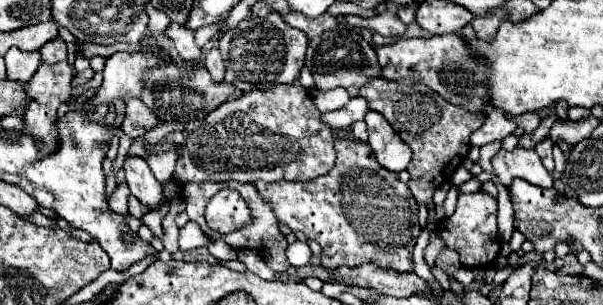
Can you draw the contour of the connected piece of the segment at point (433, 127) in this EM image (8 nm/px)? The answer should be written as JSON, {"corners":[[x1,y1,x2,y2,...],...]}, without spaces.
{"corners":[[376,77,360,87,360,95,366,97,372,111,382,113,392,129,412,149,412,161,408,165,408,187,418,203,432,203,432,193,442,183,450,181,450,175,466,159,470,151,470,135,484,123,484,113,468,113,464,107,444,101,436,91,426,85,396,85,396,81,384,81]]}

